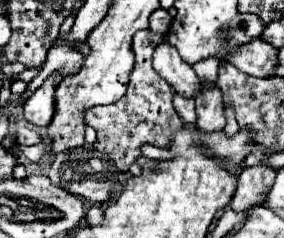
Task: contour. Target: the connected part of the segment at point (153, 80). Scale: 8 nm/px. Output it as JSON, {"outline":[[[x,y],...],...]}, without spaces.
{"outline":[[[140,30],[134,34],[134,54],[136,54],[136,64],[130,76],[130,86],[128,94],[112,104],[112,106],[96,106],[86,112],[86,124],[92,126],[98,134],[94,148],[104,154],[112,154],[112,160],[122,172],[128,172],[130,164],[136,162],[136,158],[142,156],[140,146],[142,144],[152,144],[160,148],[168,148],[172,144],[174,134],[182,128],[182,120],[176,114],[172,106],[174,90],[164,82],[152,68],[152,52],[156,44],[160,44],[164,36],[152,32],[152,30]]]}

